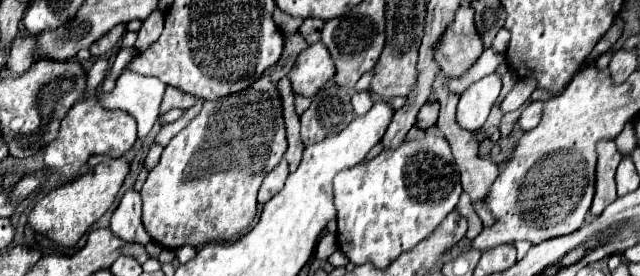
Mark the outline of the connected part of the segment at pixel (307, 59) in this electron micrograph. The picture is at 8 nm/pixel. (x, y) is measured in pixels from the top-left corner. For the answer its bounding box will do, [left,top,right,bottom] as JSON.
[290,43,336,97]

